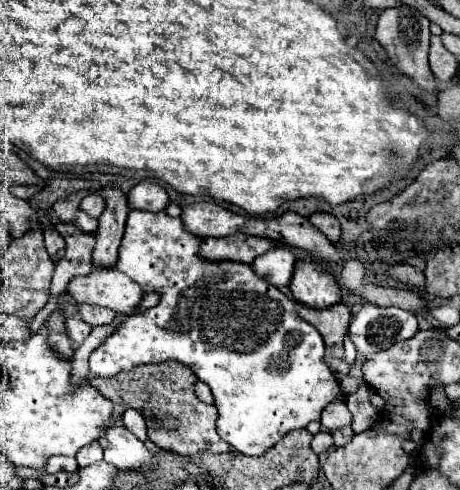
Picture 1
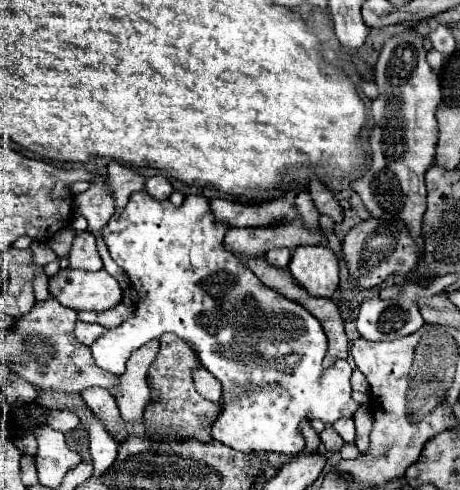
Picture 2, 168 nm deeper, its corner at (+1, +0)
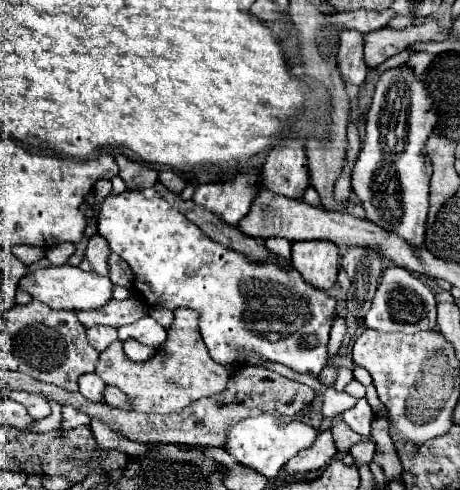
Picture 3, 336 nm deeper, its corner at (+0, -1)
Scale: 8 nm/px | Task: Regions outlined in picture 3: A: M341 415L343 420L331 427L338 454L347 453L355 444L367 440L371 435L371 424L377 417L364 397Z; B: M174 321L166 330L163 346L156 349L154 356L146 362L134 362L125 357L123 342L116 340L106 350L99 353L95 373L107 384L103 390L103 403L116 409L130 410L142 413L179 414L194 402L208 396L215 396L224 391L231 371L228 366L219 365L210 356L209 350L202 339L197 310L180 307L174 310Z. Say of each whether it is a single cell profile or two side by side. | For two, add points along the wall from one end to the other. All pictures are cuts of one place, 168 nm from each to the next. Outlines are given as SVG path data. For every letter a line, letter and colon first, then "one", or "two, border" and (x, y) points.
A: two, border (342, 420), (354, 430), (366, 439)
B: two, border (107, 385), (114, 385), (125, 393), (132, 410)

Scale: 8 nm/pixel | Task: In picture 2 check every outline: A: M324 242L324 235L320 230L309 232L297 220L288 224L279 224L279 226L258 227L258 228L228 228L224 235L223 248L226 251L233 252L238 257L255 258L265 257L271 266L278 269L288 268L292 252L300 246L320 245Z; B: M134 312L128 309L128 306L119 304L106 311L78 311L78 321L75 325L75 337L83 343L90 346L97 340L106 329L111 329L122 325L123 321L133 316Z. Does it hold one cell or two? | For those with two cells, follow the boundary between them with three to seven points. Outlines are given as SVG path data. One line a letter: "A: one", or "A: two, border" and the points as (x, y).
A: two, border (292, 251), (286, 247), (277, 247), (269, 250), (264, 256)
B: two, border (78, 320), (98, 323), (105, 330)

